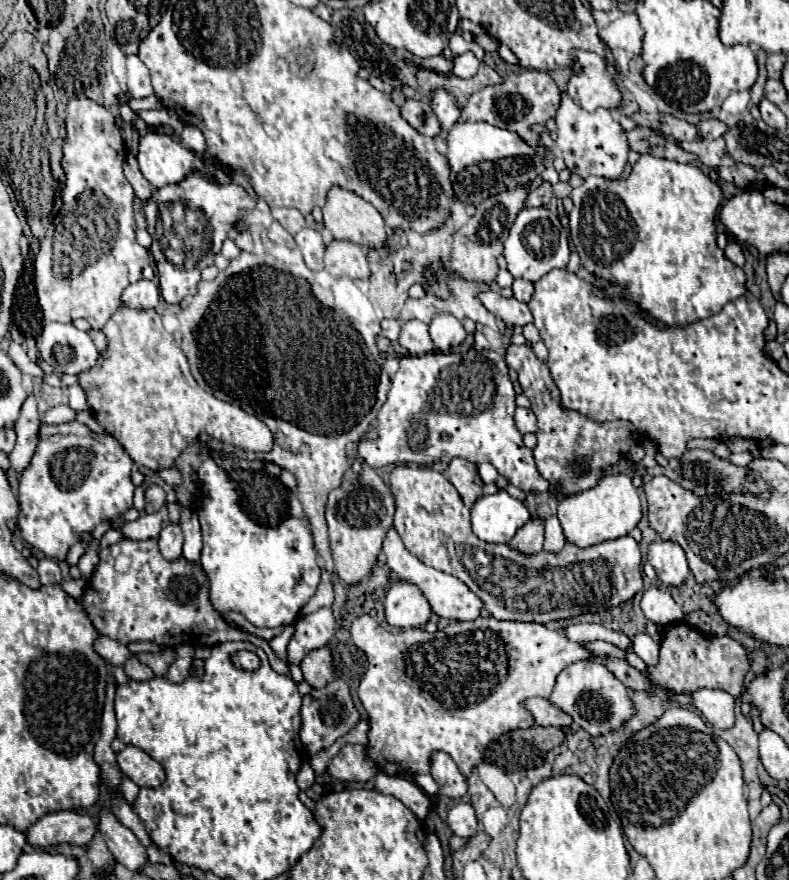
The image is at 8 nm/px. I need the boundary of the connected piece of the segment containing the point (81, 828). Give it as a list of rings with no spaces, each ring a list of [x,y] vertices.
[[[58,810],[40,818],[34,826],[26,830],[28,844],[38,848],[48,848],[54,844],[76,844],[86,846],[98,828],[98,818],[90,814],[80,814],[76,810]]]

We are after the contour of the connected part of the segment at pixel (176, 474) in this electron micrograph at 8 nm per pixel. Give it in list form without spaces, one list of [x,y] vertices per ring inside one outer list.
[[[166,468],[166,470],[160,470],[158,472],[160,476],[162,476],[162,480],[168,484],[168,486],[172,486],[172,488],[176,488],[176,486],[180,486],[182,484],[182,474],[180,474],[180,470],[178,468]]]

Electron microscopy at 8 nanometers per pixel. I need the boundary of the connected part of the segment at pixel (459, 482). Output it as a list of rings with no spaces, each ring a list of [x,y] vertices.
[[[454,458],[448,464],[448,480],[454,484],[468,508],[482,496],[482,480],[478,476],[478,468],[464,458]]]

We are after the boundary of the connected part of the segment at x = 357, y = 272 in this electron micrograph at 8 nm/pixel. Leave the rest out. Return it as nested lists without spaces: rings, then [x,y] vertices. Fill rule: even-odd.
[[[332,240],[332,244],[326,248],[324,256],[324,268],[334,278],[360,278],[366,280],[370,276],[366,250],[362,246],[356,246],[354,242],[346,240]]]

